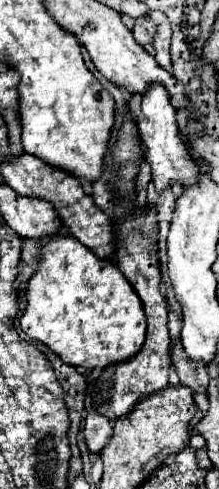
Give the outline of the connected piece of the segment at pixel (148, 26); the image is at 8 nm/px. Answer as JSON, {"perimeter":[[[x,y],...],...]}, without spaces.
{"perimeter":[[[147,17],[147,19],[137,19],[135,29],[133,29],[133,37],[135,37],[137,43],[141,43],[141,45],[153,43],[155,33],[157,33],[157,23],[153,23],[151,17]]]}

